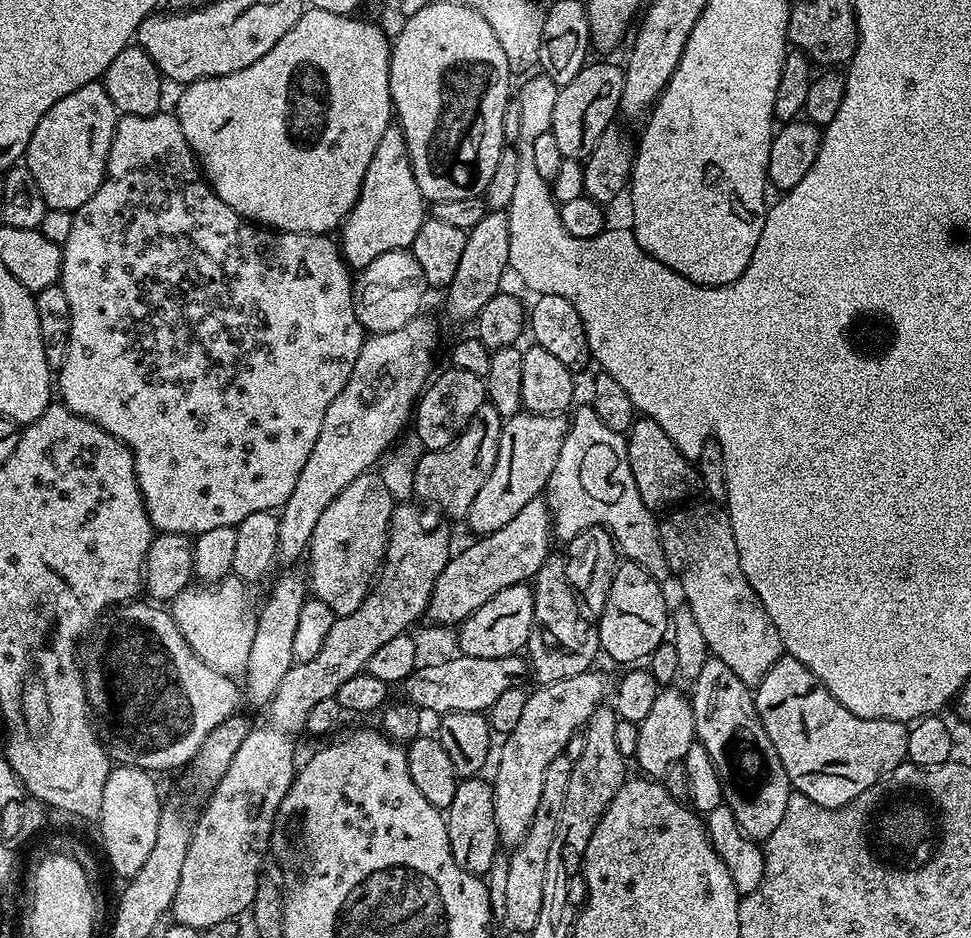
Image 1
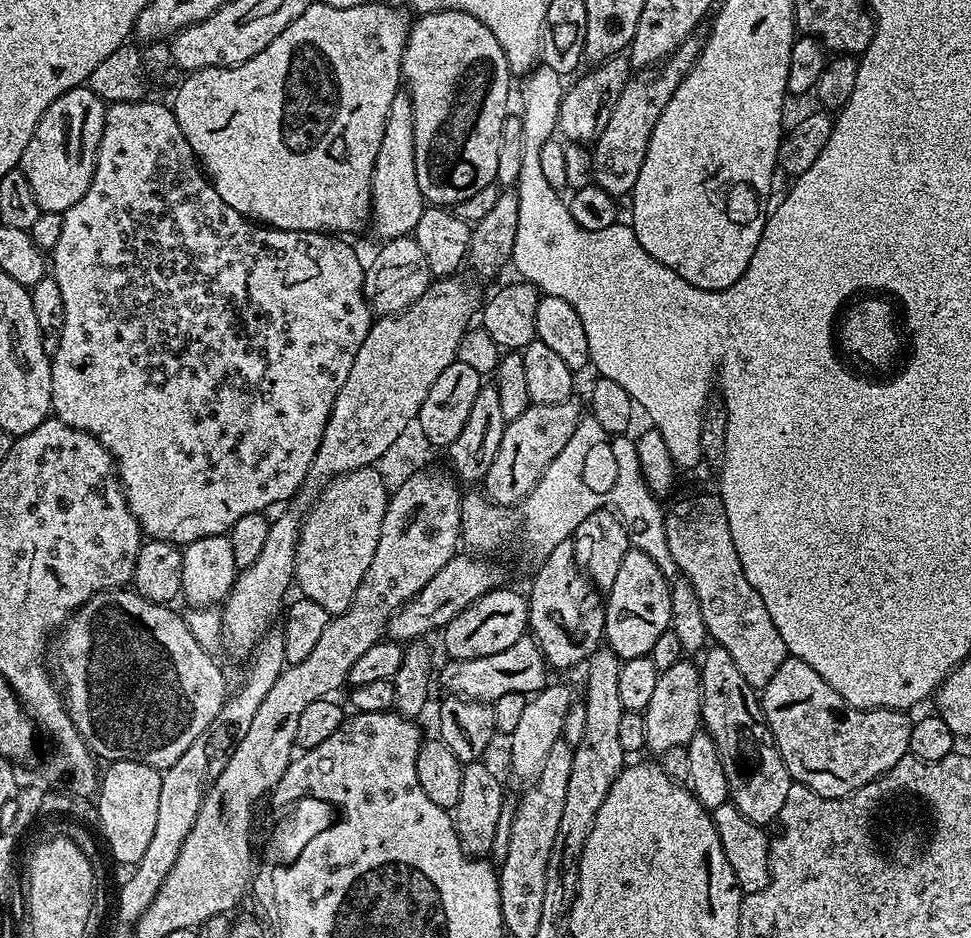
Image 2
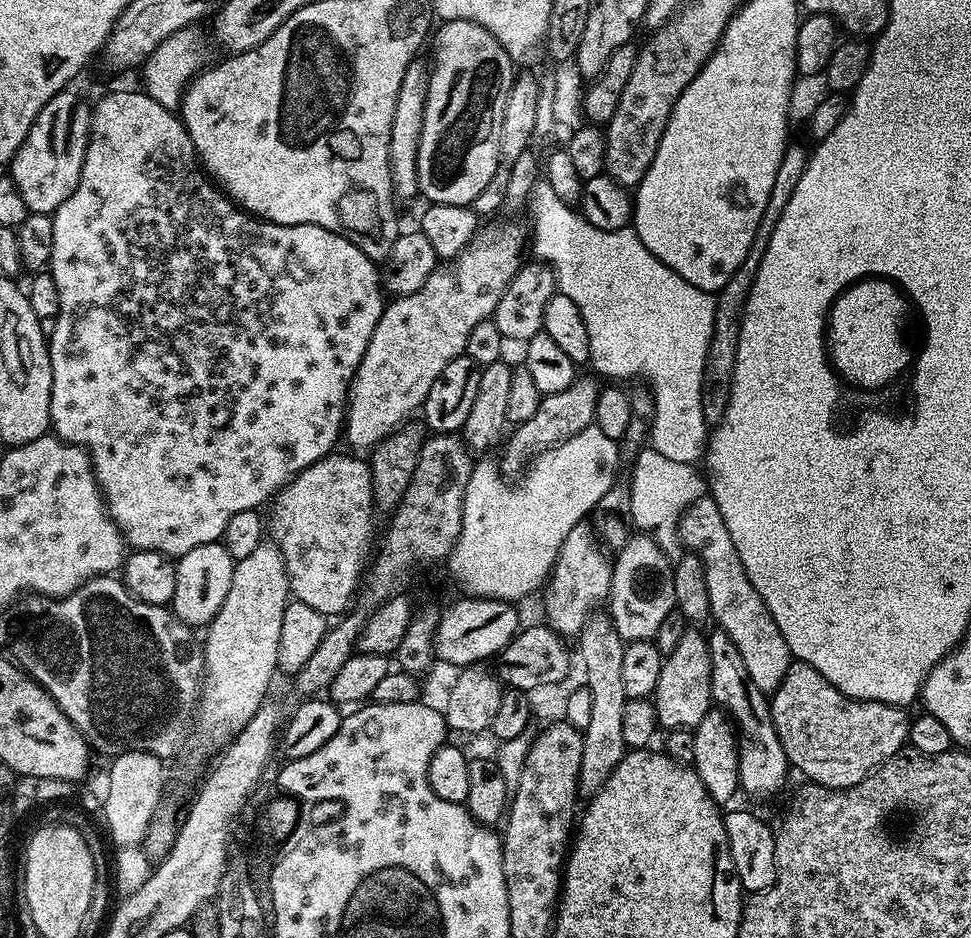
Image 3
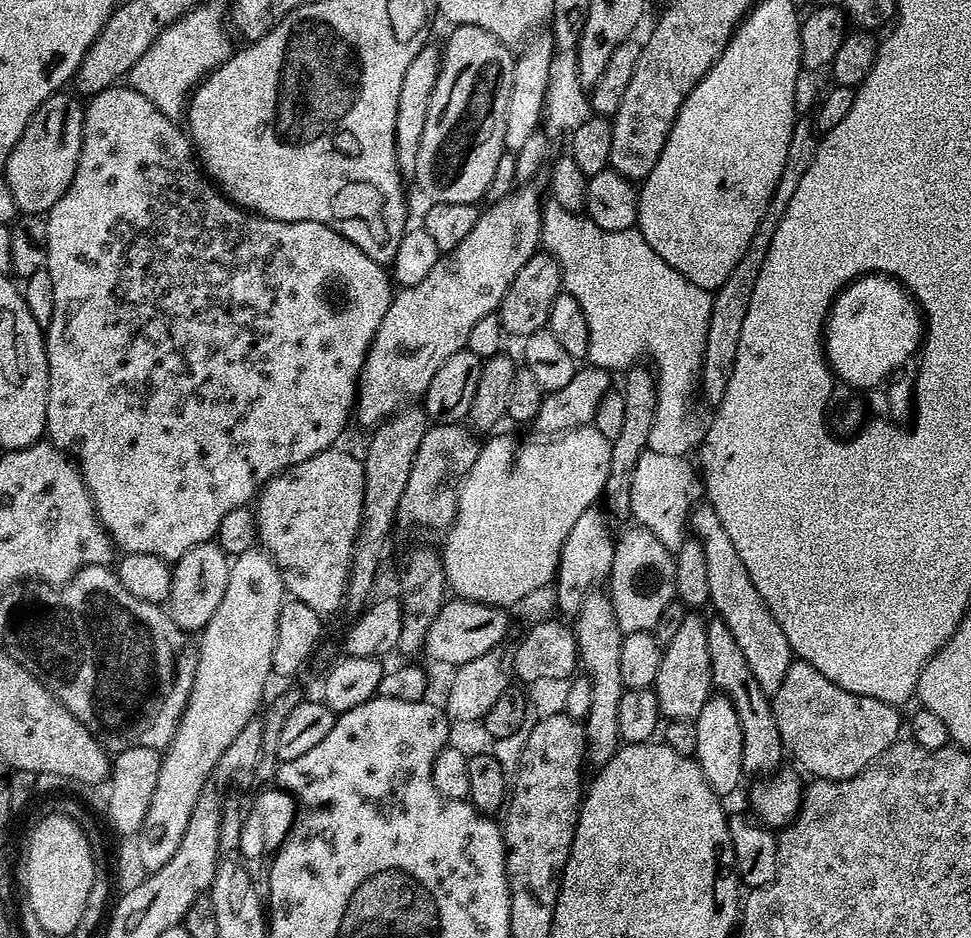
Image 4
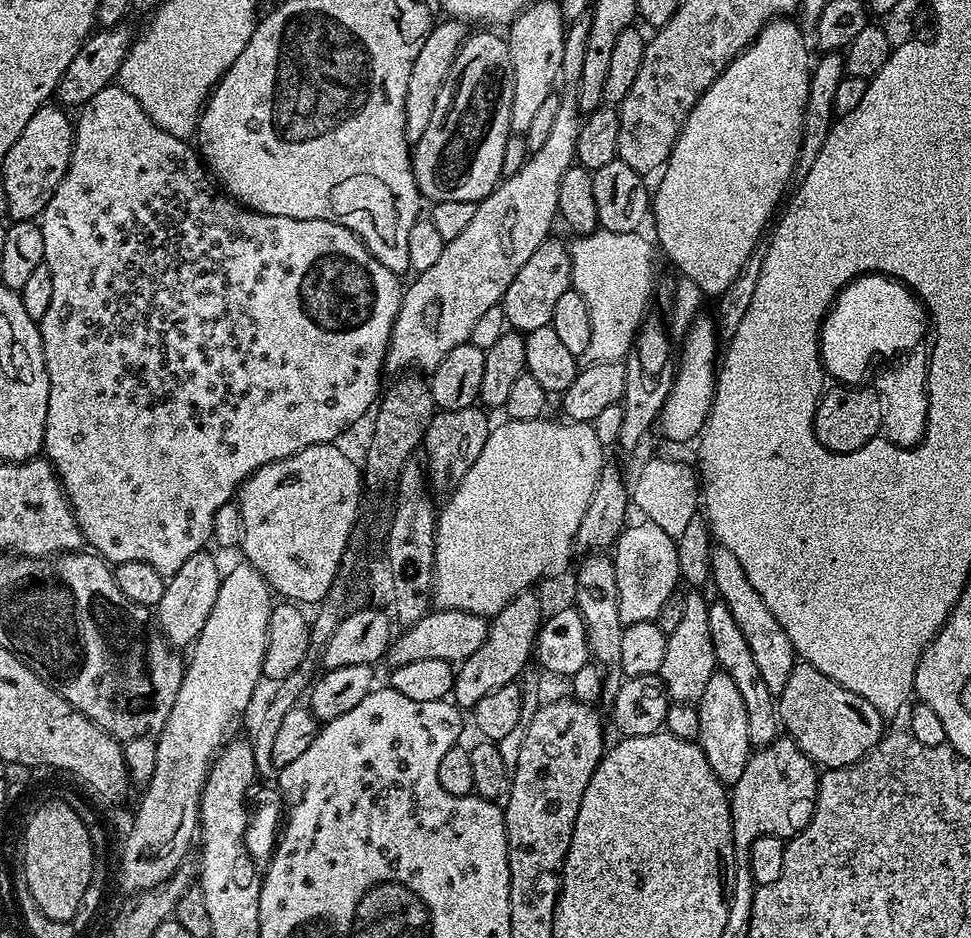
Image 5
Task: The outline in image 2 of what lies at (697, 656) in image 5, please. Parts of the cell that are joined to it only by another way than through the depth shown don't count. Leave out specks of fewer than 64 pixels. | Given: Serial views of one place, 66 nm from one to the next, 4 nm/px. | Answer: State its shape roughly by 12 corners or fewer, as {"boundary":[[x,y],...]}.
{"boundary":[[700,666],[660,673],[643,713],[645,749],[687,745],[701,731]]}

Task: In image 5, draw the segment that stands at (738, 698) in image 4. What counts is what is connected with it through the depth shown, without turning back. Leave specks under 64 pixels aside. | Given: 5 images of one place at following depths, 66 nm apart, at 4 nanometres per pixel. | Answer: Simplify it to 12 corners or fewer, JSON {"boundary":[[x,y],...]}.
{"boundary":[[716,598],[710,642],[719,671],[734,678],[750,742],[777,739],[782,725],[754,653],[730,606]]}

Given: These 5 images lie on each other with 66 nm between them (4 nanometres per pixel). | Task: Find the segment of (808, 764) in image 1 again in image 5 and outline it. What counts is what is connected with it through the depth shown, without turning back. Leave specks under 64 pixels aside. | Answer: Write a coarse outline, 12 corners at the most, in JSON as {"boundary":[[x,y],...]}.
{"boundary":[[803,662],[778,697],[790,739],[824,770],[886,731],[866,698]]}

